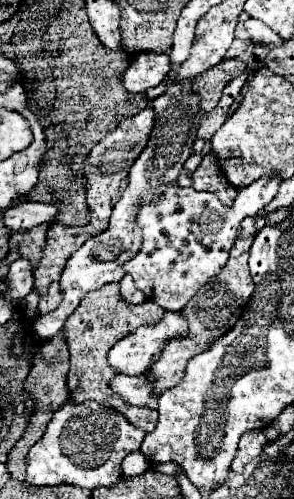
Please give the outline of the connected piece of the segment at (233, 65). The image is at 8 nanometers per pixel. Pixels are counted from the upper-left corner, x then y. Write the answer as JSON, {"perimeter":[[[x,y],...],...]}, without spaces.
{"perimeter":[[[227,59],[227,61],[217,63],[217,65],[211,67],[209,71],[197,75],[197,77],[193,79],[191,89],[193,89],[195,95],[201,95],[201,105],[199,105],[199,109],[201,109],[201,111],[211,111],[211,109],[217,105],[223,87],[225,87],[231,79],[235,79],[237,75],[241,75],[243,69],[245,69],[245,63],[241,63],[241,61],[237,61],[237,59]]]}

